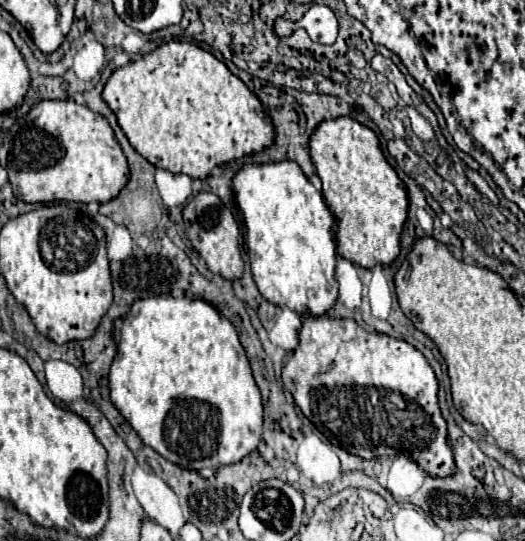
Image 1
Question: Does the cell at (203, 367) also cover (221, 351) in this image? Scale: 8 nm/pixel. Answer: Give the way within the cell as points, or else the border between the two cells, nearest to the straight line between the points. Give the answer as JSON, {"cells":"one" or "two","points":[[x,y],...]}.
{"cells":"one","points":[[213,359]]}

